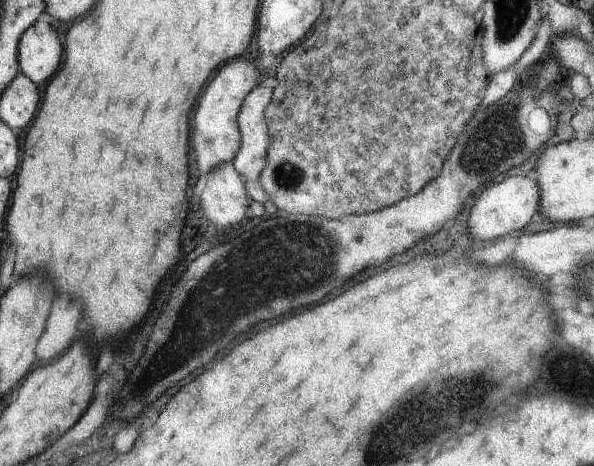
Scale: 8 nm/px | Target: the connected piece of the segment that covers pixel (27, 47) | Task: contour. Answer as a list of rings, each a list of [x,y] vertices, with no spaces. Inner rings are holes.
[[[37,21],[20,36],[18,61],[20,71],[35,84],[50,79],[62,63],[64,45],[55,28],[47,22]]]

